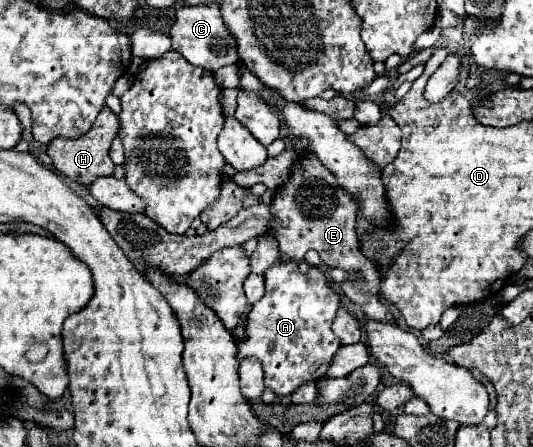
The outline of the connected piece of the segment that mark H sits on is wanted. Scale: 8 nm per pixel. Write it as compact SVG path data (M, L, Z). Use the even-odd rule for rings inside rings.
M104 106L102 112L98 114L96 122L92 124L92 128L86 134L72 138L72 140L70 138L54 138L54 142L50 142L50 146L48 146L48 156L52 158L58 172L66 174L68 178L72 178L84 186L88 186L98 176L110 176L112 174L114 164L108 156L108 150L110 150L112 140L116 138L116 132L118 132L118 118L108 106Z

